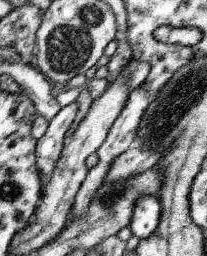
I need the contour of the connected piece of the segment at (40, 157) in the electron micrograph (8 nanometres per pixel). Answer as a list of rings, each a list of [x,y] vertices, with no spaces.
[[[72,102],[69,106],[62,108],[49,122],[46,134],[37,140],[36,146],[36,168],[40,172],[40,182],[45,189],[52,172],[56,170],[56,162],[62,156],[66,132],[74,122],[78,114],[78,102]]]

